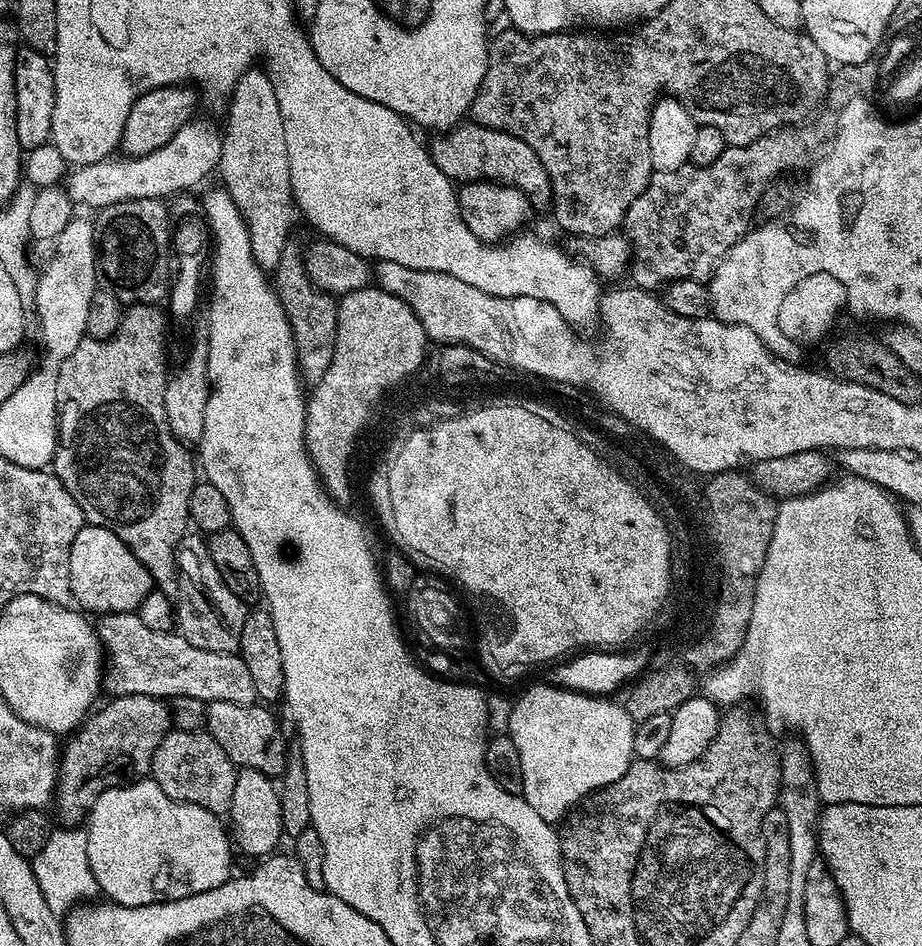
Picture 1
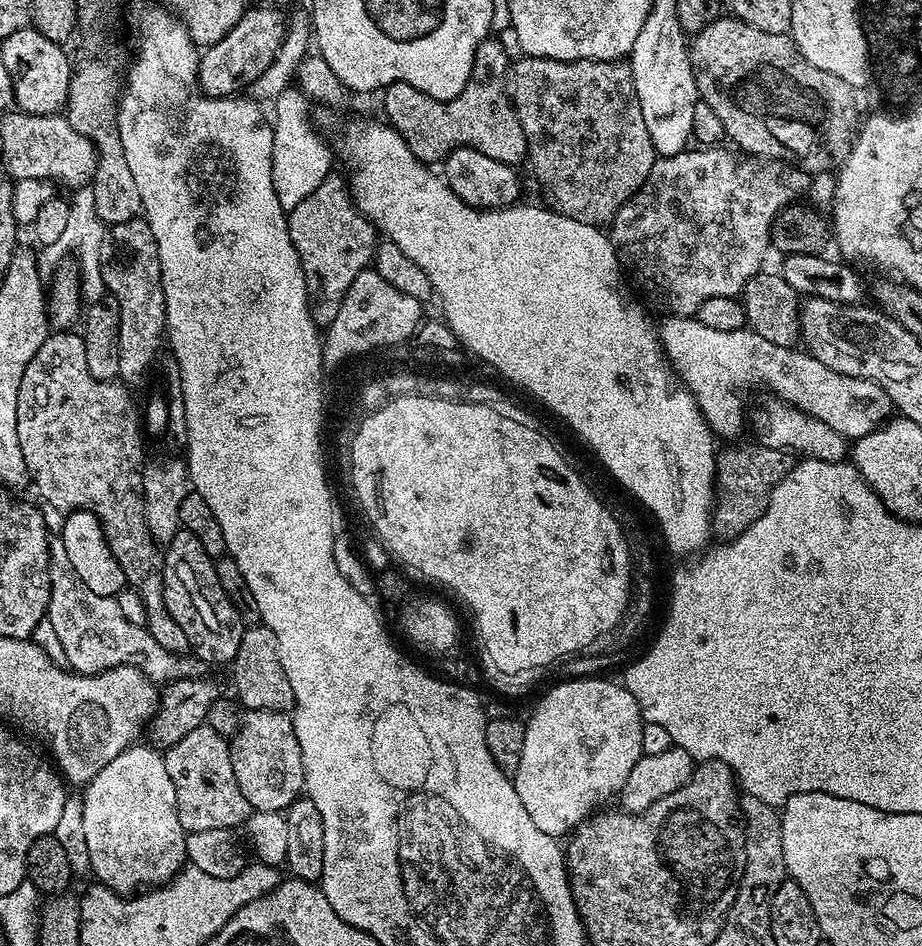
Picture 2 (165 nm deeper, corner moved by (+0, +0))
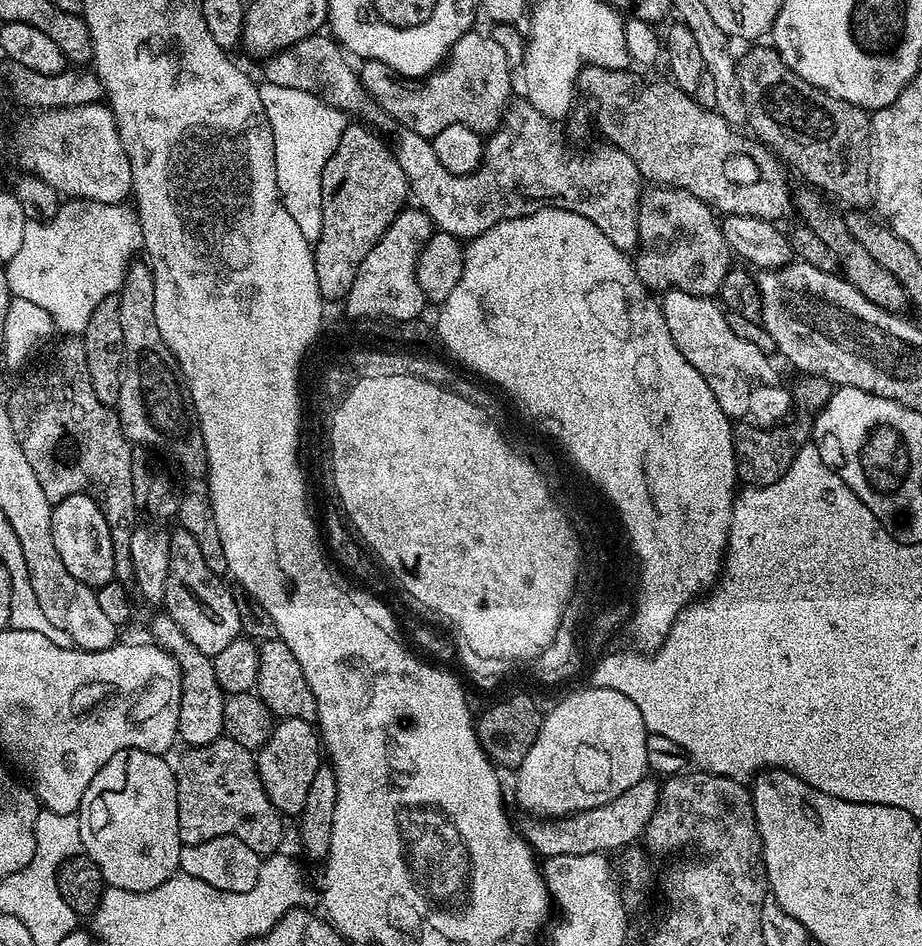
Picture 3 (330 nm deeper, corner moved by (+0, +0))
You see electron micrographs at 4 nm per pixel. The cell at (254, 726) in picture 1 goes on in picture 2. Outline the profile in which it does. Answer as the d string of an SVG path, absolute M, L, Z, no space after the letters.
M268 708L245 711L237 732L230 737L230 762L234 762L234 778L238 778L238 787L246 802L250 802L253 812L283 813L294 801L301 799L304 792L302 750L298 746L298 734L294 734L294 722L288 712L271 712Z

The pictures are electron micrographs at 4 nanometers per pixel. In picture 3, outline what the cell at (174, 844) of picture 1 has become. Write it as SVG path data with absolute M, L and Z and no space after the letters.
M127 748L98 774L94 782L86 786L86 794L80 803L80 846L101 871L103 883L110 888L145 892L154 886L162 886L170 877L177 875L180 867L180 831L178 830L178 790L173 765L167 764L163 755Z

